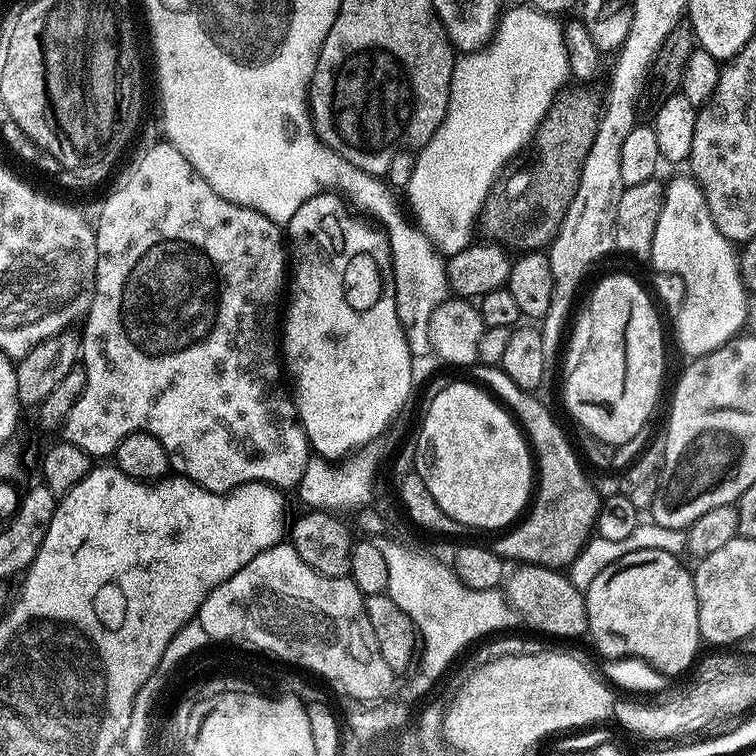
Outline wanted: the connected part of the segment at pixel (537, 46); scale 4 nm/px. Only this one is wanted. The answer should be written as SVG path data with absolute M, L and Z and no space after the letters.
M510 8L503 13L495 36L484 48L457 59L454 74L450 78L450 102L446 118L442 126L438 126L434 138L430 138L430 142L415 153L414 174L410 174L406 189L408 200L412 203L411 215L445 257L453 256L473 243L472 231L478 228L480 214L496 177L531 145L541 122L565 91L564 83L570 80L561 21L556 21L559 19L555 15L540 12L537 8Z

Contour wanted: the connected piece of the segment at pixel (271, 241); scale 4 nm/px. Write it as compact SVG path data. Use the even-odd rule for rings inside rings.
M153 143L146 148L148 149L141 154L140 161L133 166L132 171L128 172L115 185L117 190L122 190L122 186L126 188L126 194L122 194L122 204L112 204L112 208L110 208L110 204L105 204L106 216L116 218L118 212L124 212L120 208L124 208L124 206L128 208L128 204L136 202L138 198L142 204L148 202L150 206L140 208L140 218L142 218L140 224L142 224L144 232L148 234L148 244L154 240L160 240L160 238L170 240L168 244L172 244L172 246L168 246L168 264L164 264L164 274L152 274L152 282L148 280L142 284L140 282L130 284L126 288L124 296L122 294L94 294L88 314L82 321L84 336L82 335L80 340L86 386L82 390L78 402L74 402L74 406L70 406L70 414L66 414L62 425L63 439L69 444L78 446L87 456L93 458L111 457L115 453L116 447L122 442L122 438L135 432L145 432L158 438L158 442L162 442L162 446L168 451L168 463L175 475L184 476L190 482L211 492L229 492L239 484L249 484L250 482L269 484L279 490L295 489L308 465L310 445L308 435L304 433L304 428L300 425L300 418L296 414L295 399L290 395L289 389L288 392L284 389L285 377L282 375L282 360L278 355L278 313L282 308L280 295L283 292L285 295L286 292L285 233L282 231L281 225L266 218L266 214L222 198L222 194L218 194L214 190L214 186L210 186L210 182L206 182L206 178L202 178L202 174L198 174L196 180L190 180L190 174L188 174L190 162L186 162L186 158L182 158L182 154L172 143ZM158 156L164 156L170 160L162 160L162 164L160 164L160 160L154 160ZM156 218L158 218L160 226L156 224Z

